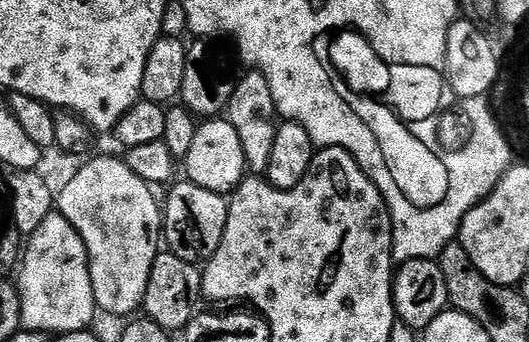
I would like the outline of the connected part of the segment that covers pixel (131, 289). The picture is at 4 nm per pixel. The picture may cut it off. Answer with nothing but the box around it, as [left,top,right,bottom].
[59,157,163,318]

